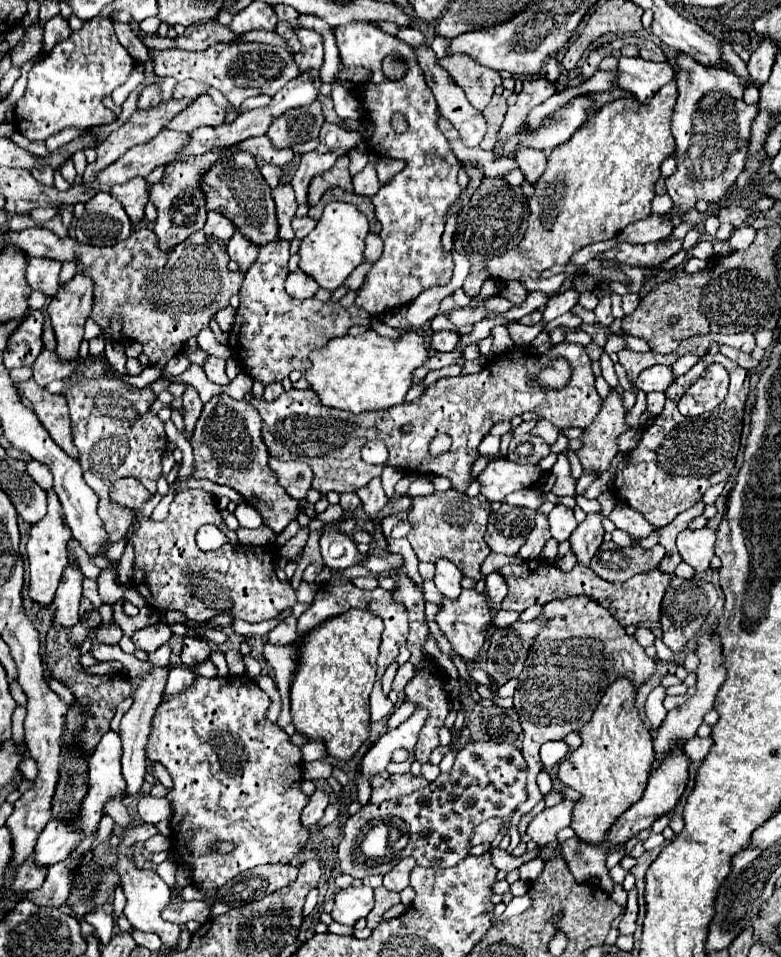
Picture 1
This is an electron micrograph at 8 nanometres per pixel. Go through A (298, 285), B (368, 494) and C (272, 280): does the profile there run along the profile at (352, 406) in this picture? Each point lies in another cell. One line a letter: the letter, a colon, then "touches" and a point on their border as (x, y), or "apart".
A: apart
B: apart
C: touches (321, 347)

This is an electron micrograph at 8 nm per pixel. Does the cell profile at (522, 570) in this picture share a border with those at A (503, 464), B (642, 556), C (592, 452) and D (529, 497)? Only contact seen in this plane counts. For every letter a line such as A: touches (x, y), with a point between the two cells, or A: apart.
A: apart
B: touches (617, 582)
C: apart
D: apart

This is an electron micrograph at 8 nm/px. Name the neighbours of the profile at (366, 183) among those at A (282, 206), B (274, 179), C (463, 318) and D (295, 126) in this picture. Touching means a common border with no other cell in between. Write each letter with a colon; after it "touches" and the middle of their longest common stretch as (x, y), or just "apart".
A: apart
B: apart
C: apart
D: apart

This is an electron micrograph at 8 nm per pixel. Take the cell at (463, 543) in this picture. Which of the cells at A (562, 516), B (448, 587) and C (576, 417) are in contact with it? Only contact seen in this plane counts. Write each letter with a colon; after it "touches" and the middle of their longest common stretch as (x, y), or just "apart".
A: apart
B: touches (452, 562)
C: touches (458, 491)

